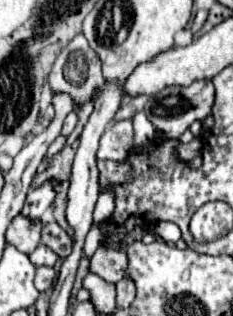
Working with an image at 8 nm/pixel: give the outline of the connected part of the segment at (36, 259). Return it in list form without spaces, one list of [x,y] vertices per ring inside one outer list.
[[[38,246],[38,248],[30,254],[30,262],[32,262],[34,266],[54,266],[56,260],[58,260],[58,256],[56,256],[50,248],[46,248],[46,246]]]

